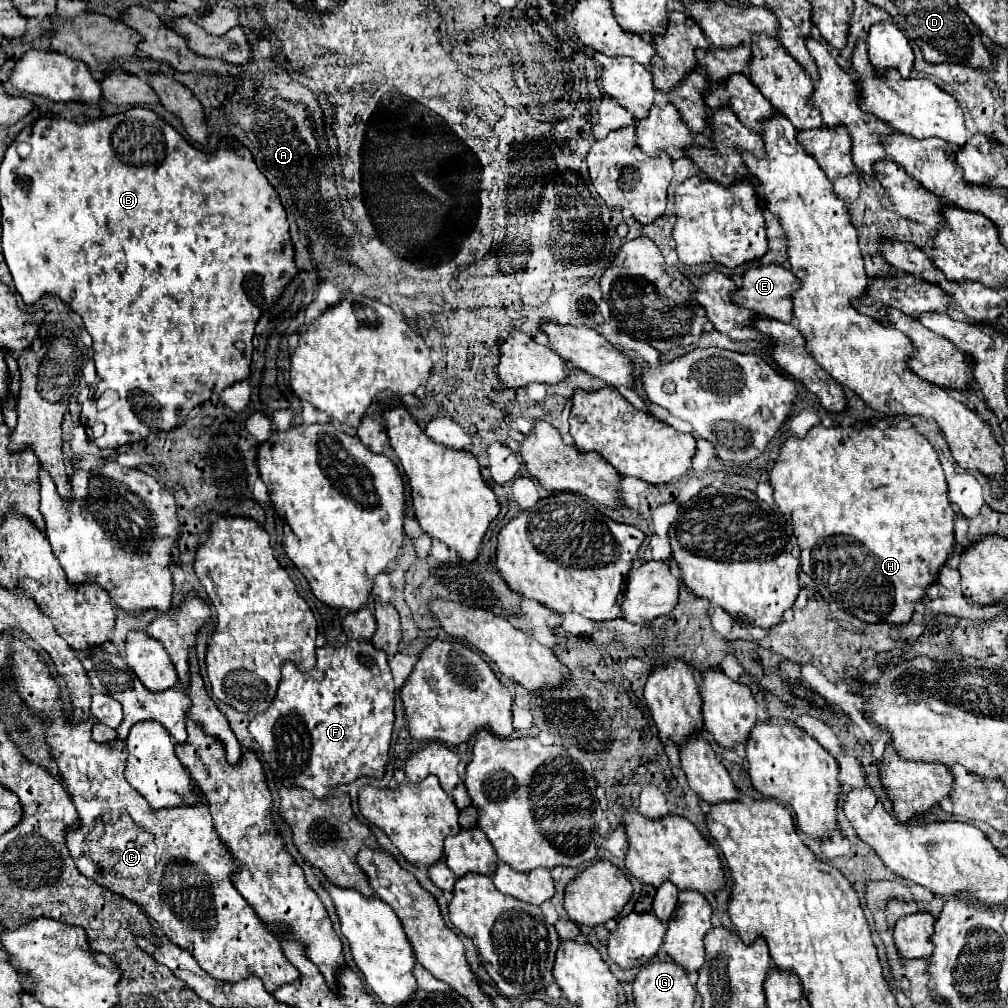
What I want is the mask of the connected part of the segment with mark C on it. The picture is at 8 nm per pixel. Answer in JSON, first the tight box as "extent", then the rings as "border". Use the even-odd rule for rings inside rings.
{"extent":[8,638,298,994],"border":[[[10,638],[8,646],[12,648],[8,672],[12,676],[16,692],[24,700],[26,708],[36,718],[42,720],[44,738],[46,744],[50,746],[50,754],[52,760],[56,762],[60,780],[66,786],[78,810],[78,828],[66,830],[66,846],[76,862],[76,868],[84,876],[96,880],[100,886],[108,888],[110,892],[116,892],[140,904],[144,912],[152,920],[156,920],[162,934],[166,934],[176,946],[188,950],[198,960],[200,968],[206,970],[210,976],[224,982],[236,982],[246,978],[248,974],[256,974],[264,982],[270,994],[276,990],[276,986],[296,980],[298,976],[296,968],[288,964],[276,936],[264,926],[264,922],[260,922],[254,908],[232,886],[230,876],[232,872],[236,872],[236,864],[232,864],[232,856],[224,852],[224,846],[220,844],[220,838],[212,828],[206,796],[202,792],[196,792],[196,804],[152,810],[150,804],[144,800],[144,796],[140,796],[140,792],[136,792],[124,778],[126,752],[128,752],[126,740],[114,738],[110,742],[96,744],[92,740],[94,718],[74,722],[64,714],[60,686],[56,678],[50,674],[48,664],[40,660],[38,652],[30,650],[26,642],[20,638]],[[100,824],[102,824],[102,836],[98,836],[96,832],[96,826]]]}

